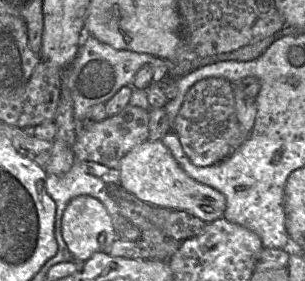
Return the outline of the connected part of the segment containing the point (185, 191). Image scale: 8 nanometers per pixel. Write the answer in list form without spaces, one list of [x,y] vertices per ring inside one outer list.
[[[147,140],[120,161],[119,184],[139,200],[162,208],[185,211],[206,223],[224,218],[226,198],[218,190],[190,177],[160,140]]]

